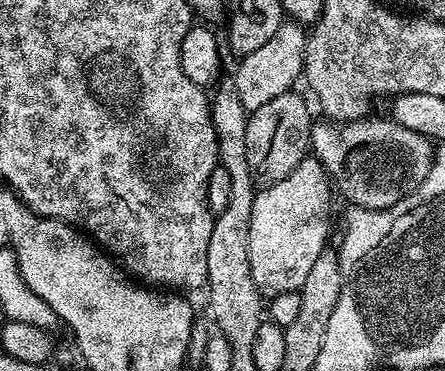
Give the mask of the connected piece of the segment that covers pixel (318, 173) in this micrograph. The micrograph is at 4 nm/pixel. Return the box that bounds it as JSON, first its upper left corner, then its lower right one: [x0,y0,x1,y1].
[249,161,335,292]

